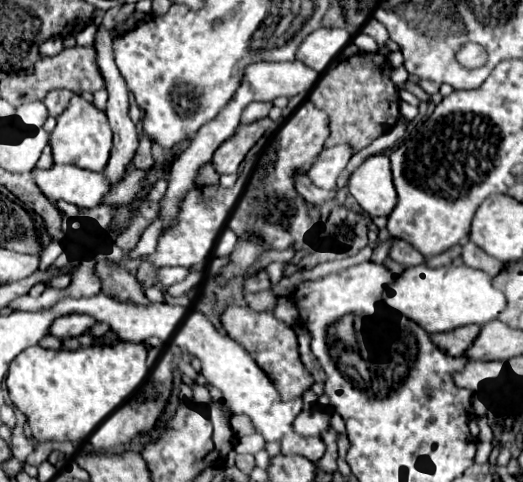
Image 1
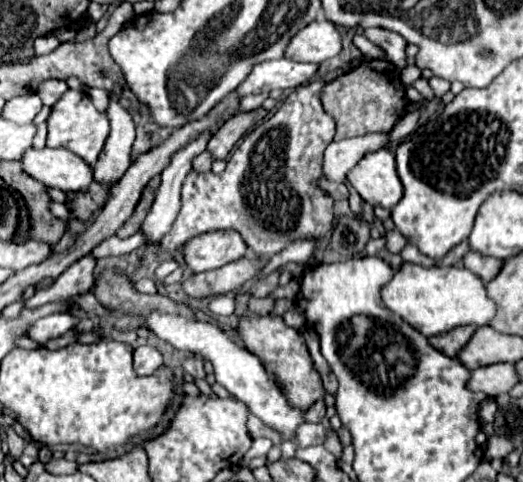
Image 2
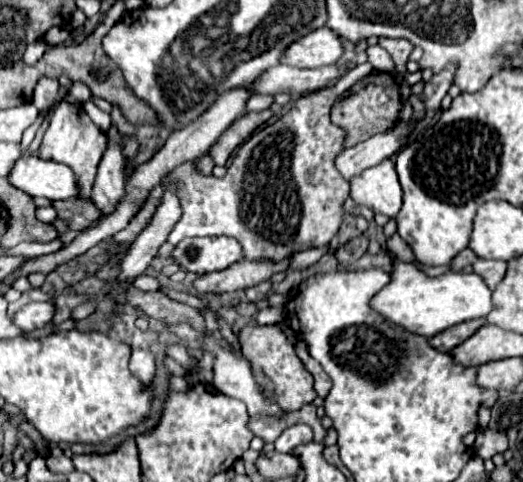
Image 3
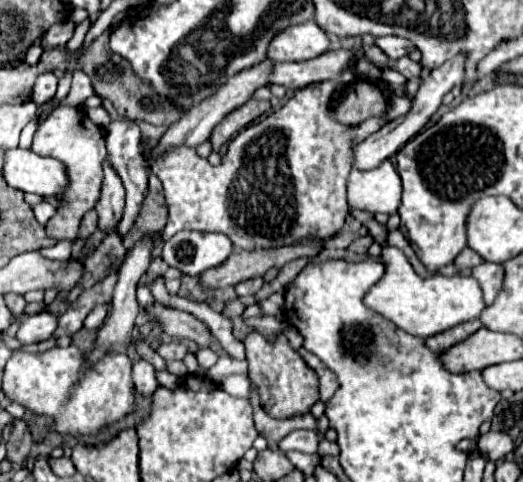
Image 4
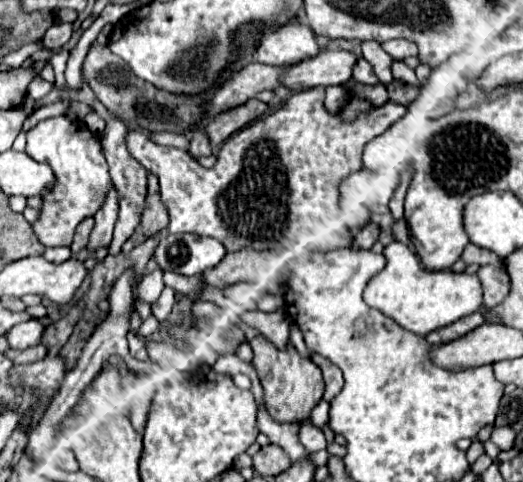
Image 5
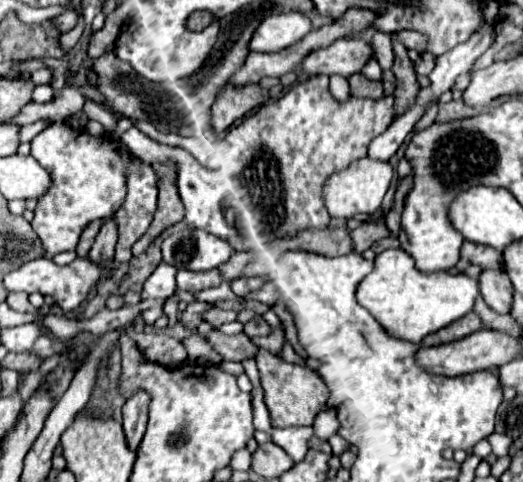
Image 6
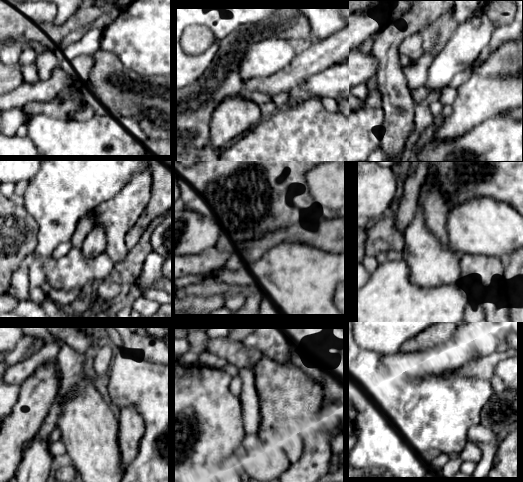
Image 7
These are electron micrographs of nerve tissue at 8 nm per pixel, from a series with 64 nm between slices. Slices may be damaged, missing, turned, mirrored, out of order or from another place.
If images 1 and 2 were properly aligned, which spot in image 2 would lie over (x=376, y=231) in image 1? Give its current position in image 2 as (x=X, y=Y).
(x=381, y=227)

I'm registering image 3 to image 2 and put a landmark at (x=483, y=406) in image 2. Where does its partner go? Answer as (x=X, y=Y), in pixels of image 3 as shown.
(x=480, y=403)

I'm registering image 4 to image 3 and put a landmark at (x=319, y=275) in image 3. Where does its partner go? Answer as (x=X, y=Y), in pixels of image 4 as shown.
(x=321, y=268)

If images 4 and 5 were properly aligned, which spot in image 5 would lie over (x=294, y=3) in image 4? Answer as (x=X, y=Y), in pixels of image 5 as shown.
(x=290, y=7)

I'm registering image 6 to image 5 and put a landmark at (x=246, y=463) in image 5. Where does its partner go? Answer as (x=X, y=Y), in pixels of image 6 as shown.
(x=245, y=463)

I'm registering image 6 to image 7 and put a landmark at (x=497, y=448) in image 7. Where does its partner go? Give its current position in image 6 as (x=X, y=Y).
(x=510, y=452)

